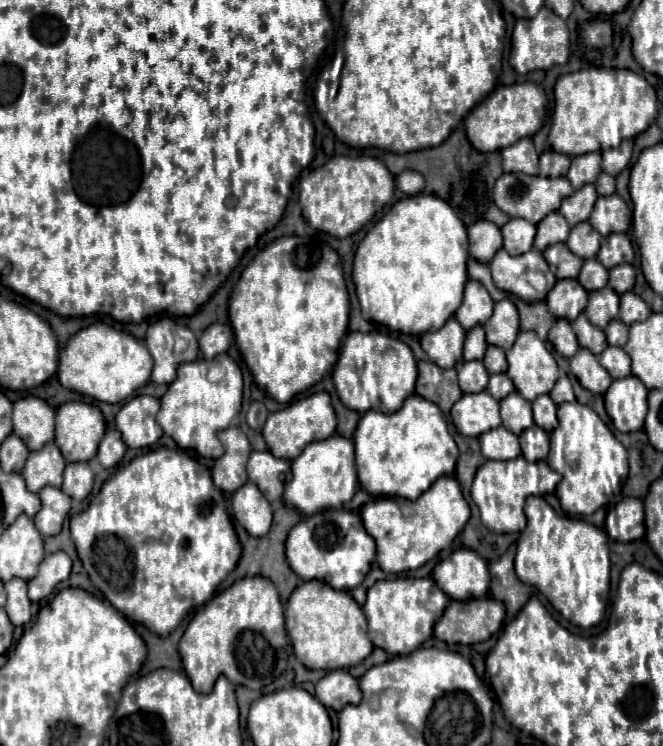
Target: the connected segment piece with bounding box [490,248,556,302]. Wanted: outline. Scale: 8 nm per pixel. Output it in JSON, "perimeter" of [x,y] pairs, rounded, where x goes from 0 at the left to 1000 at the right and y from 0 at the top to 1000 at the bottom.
{"perimeter":[[[757,332],[742,346],[739,362],[742,362],[742,373],[745,373],[745,381],[748,381],[751,389],[778,394],[790,405],[821,402],[817,391],[811,391],[793,375],[793,365],[817,365],[824,370],[824,375],[827,375],[830,383],[839,378],[839,373],[827,362],[827,354],[824,354],[817,338],[811,338],[811,335],[799,335],[799,338],[784,340],[784,343],[769,343]]]}

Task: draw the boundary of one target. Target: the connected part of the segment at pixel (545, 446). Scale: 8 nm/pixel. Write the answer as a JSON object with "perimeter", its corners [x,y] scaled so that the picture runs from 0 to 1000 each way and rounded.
{"perimeter":[[[802,571],[784,582],[784,598],[787,598],[787,611],[796,619],[824,617],[830,603],[830,584],[814,571]]]}

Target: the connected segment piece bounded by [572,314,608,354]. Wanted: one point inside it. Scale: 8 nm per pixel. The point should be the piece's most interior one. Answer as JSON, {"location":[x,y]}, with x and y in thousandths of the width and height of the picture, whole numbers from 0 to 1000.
{"location":[888,450]}

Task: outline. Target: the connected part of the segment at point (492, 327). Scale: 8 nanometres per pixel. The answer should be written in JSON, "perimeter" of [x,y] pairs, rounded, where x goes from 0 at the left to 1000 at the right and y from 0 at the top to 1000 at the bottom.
{"perimeter":[[[772,402],[748,405],[742,426],[736,429],[736,434],[730,434],[736,461],[766,469],[766,466],[772,466],[772,461],[781,450],[781,442],[784,442],[784,434],[781,434],[775,405]]]}

